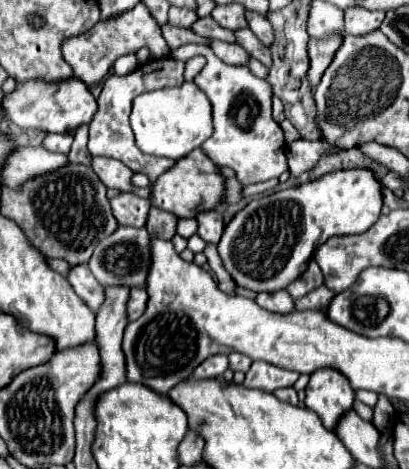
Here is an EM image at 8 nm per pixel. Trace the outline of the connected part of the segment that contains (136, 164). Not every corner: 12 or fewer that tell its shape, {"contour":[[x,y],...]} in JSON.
{"contour":[[184,61],[110,75],[90,123],[90,155],[120,159],[150,181],[174,165],[136,147],[128,121],[140,93],[184,83]]}

